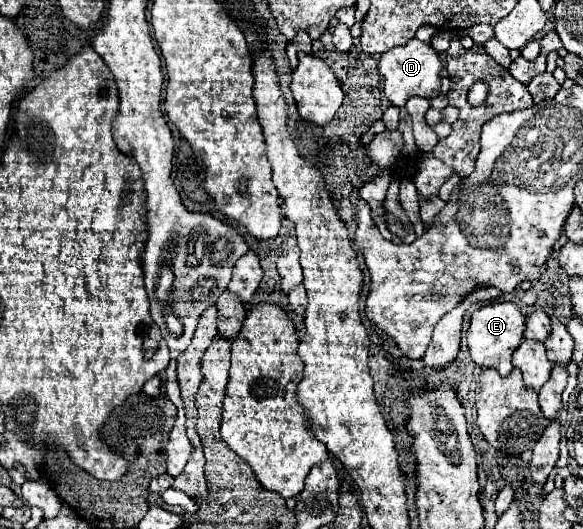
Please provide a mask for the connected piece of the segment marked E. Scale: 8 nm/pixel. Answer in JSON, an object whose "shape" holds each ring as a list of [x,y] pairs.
{"shape":[[[488,302],[480,304],[470,320],[470,328],[466,334],[468,350],[472,360],[482,368],[496,368],[500,374],[508,376],[512,372],[512,354],[524,338],[524,314],[512,302]]]}

